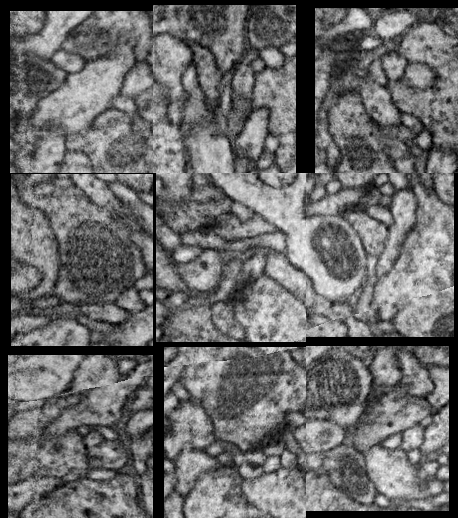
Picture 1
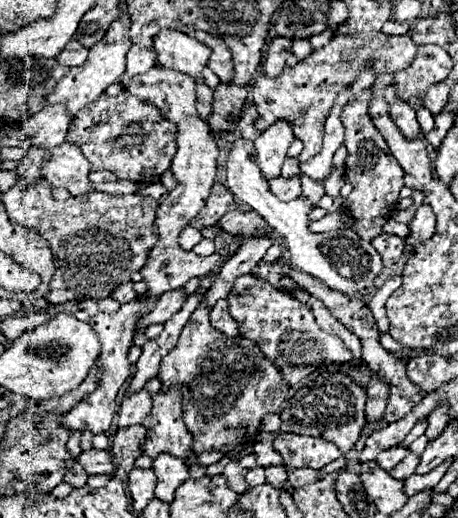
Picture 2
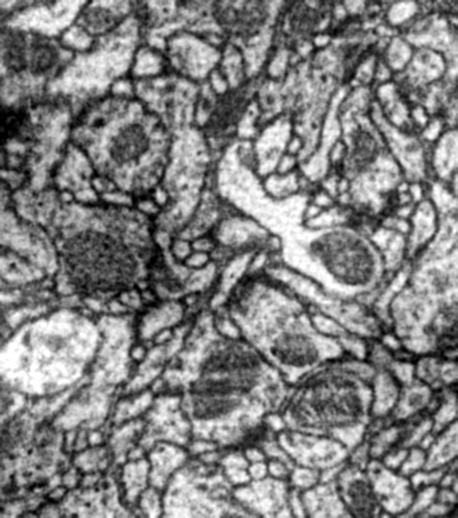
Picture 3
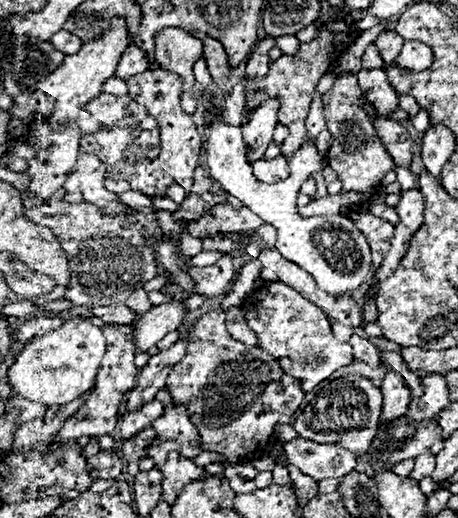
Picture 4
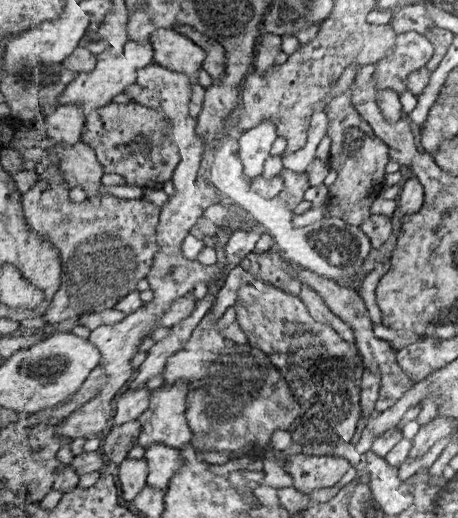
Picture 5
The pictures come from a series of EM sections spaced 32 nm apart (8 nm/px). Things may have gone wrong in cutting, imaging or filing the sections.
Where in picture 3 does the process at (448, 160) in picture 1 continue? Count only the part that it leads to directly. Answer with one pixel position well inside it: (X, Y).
(452, 150)

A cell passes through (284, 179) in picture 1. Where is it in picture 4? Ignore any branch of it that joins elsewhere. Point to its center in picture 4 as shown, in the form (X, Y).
(269, 171)

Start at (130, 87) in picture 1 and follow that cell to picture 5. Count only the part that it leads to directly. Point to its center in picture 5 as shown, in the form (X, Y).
(138, 54)

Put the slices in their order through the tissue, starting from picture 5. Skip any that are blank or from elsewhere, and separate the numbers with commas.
5, 2, 3, 4, 1

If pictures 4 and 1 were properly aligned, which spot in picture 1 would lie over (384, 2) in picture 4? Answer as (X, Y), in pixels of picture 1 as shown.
(388, 23)

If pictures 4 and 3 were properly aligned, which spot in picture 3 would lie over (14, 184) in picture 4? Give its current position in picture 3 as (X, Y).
(5, 181)

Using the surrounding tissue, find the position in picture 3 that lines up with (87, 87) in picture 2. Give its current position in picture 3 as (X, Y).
(91, 77)

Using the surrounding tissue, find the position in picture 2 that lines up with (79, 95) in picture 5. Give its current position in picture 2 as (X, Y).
(69, 90)

